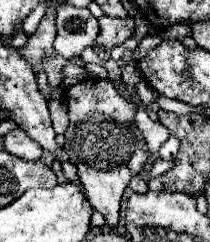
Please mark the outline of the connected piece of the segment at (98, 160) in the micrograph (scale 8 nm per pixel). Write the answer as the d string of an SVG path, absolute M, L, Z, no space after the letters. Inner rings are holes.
M91 78L91 84L83 82L67 88L65 100L69 108L69 128L65 132L67 142L63 150L77 166L77 176L85 186L89 204L107 218L109 226L115 226L119 222L121 196L129 180L141 174L149 160L145 140L133 122L139 106L121 98L109 80L97 78Z

